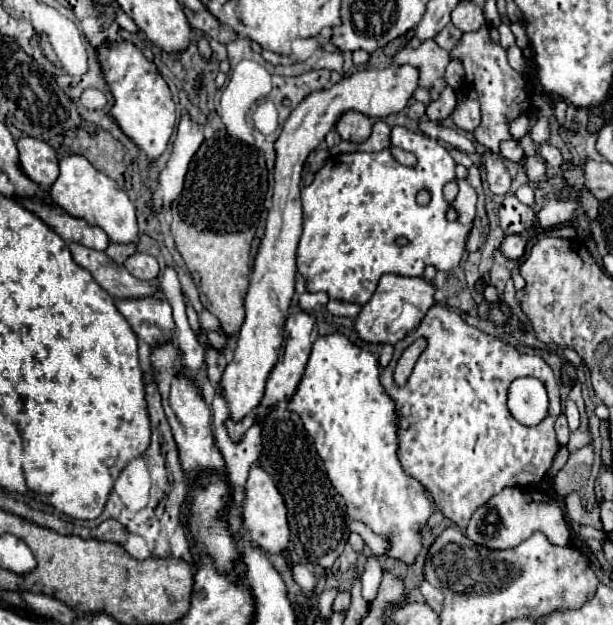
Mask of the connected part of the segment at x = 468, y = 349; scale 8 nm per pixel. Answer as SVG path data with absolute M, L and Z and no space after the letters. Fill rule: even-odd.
M434 304L422 318L420 326L406 334L398 344L394 344L394 356L390 364L380 372L380 382L386 388L386 392L396 400L396 408L400 414L398 458L402 468L432 494L436 508L462 530L468 526L468 520L474 514L474 510L482 506L486 500L490 500L494 494L498 494L502 488L540 482L542 476L552 466L552 460L560 448L554 432L554 420L556 410L562 410L562 402L552 368L540 356L526 356L508 342L466 324L464 318L460 318L460 314L446 306ZM416 338L424 338L428 346L416 360L416 366L406 386L398 386L392 376L394 366L400 360L402 352ZM520 376L534 376L542 380L548 390L550 416L534 428L524 428L522 424L514 422L512 414L506 408L506 388L514 378Z

